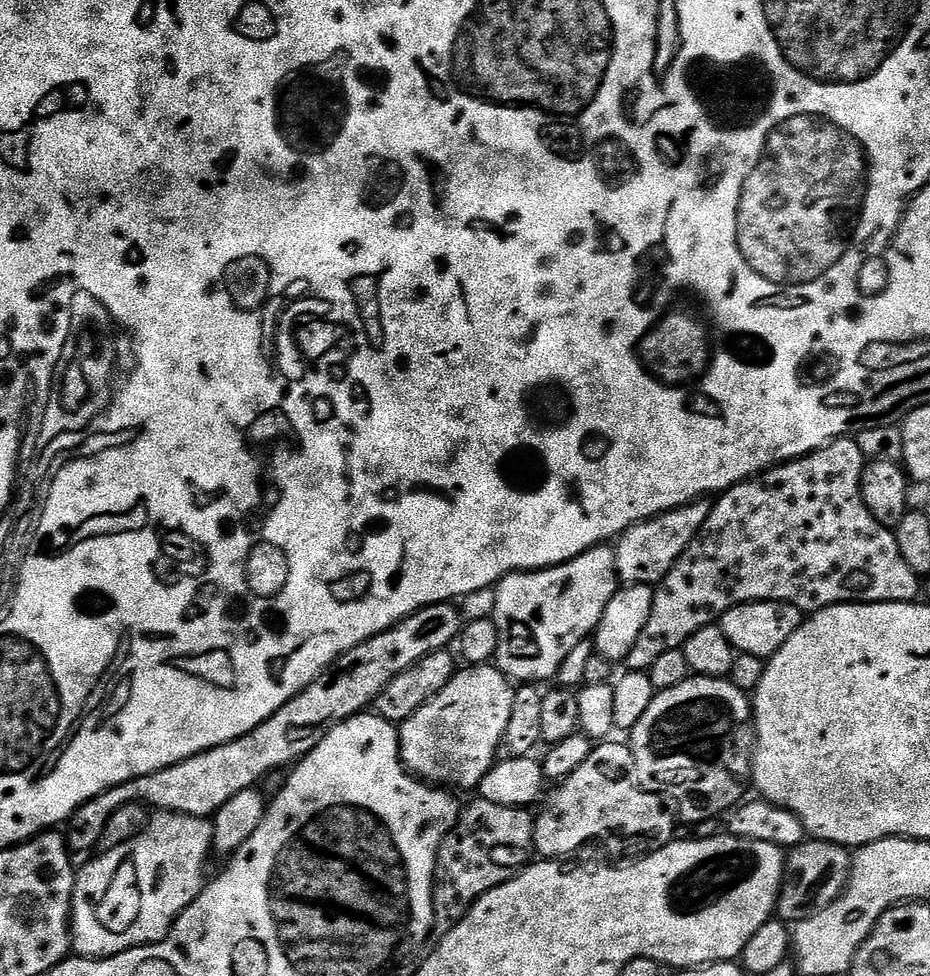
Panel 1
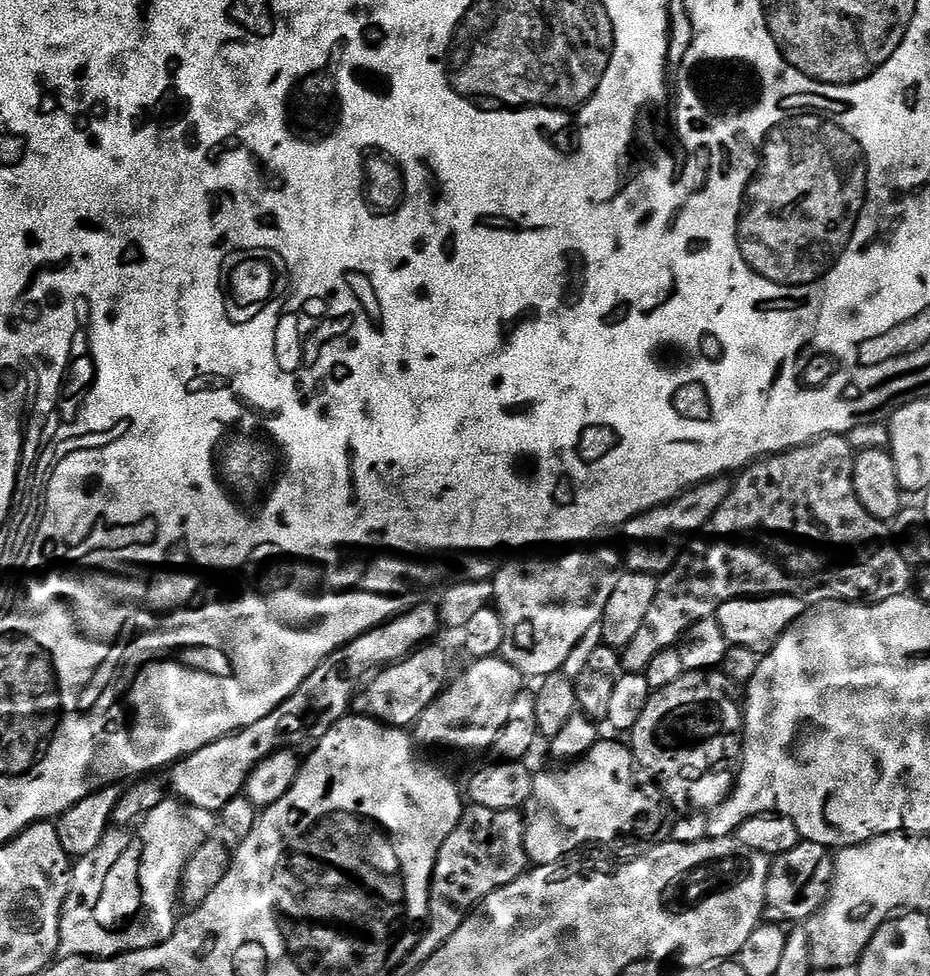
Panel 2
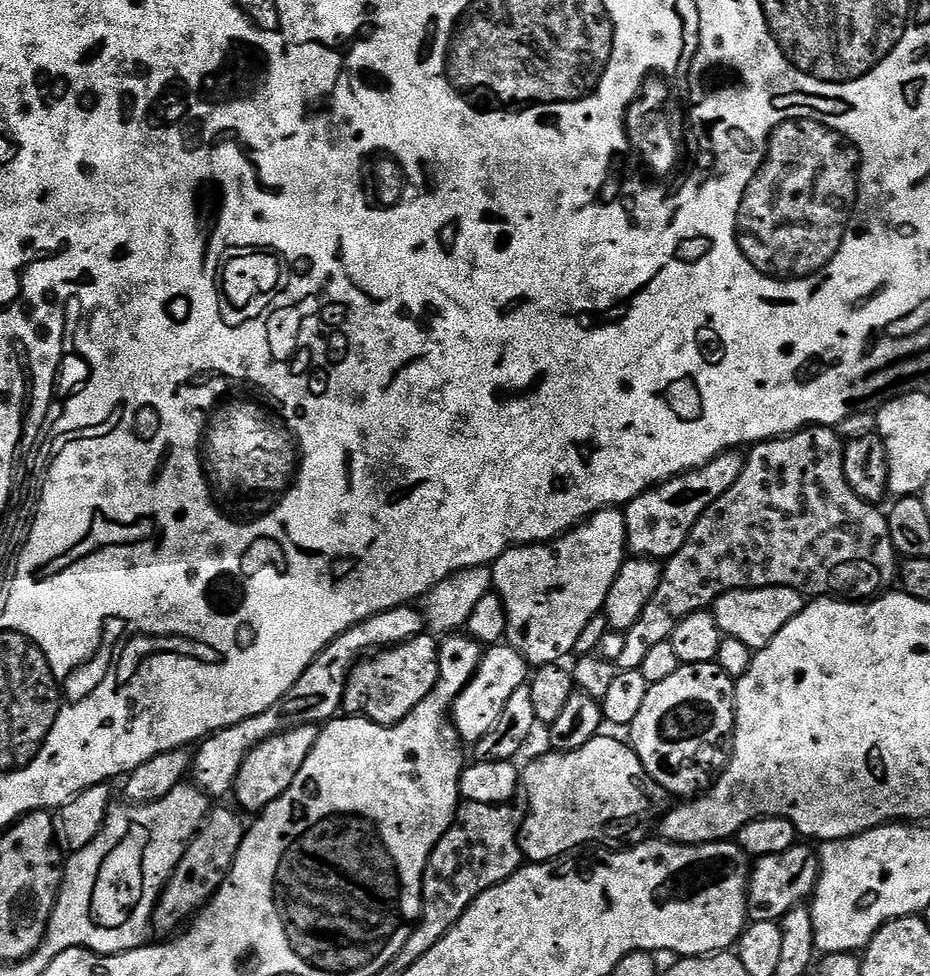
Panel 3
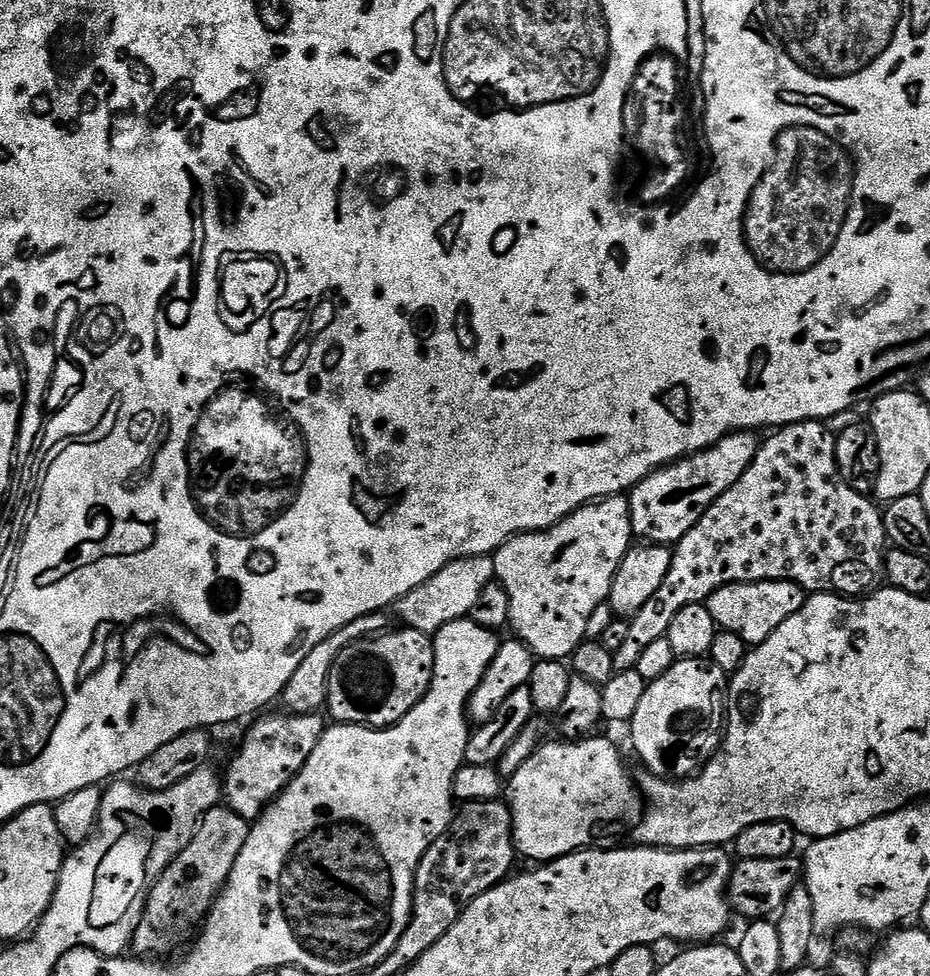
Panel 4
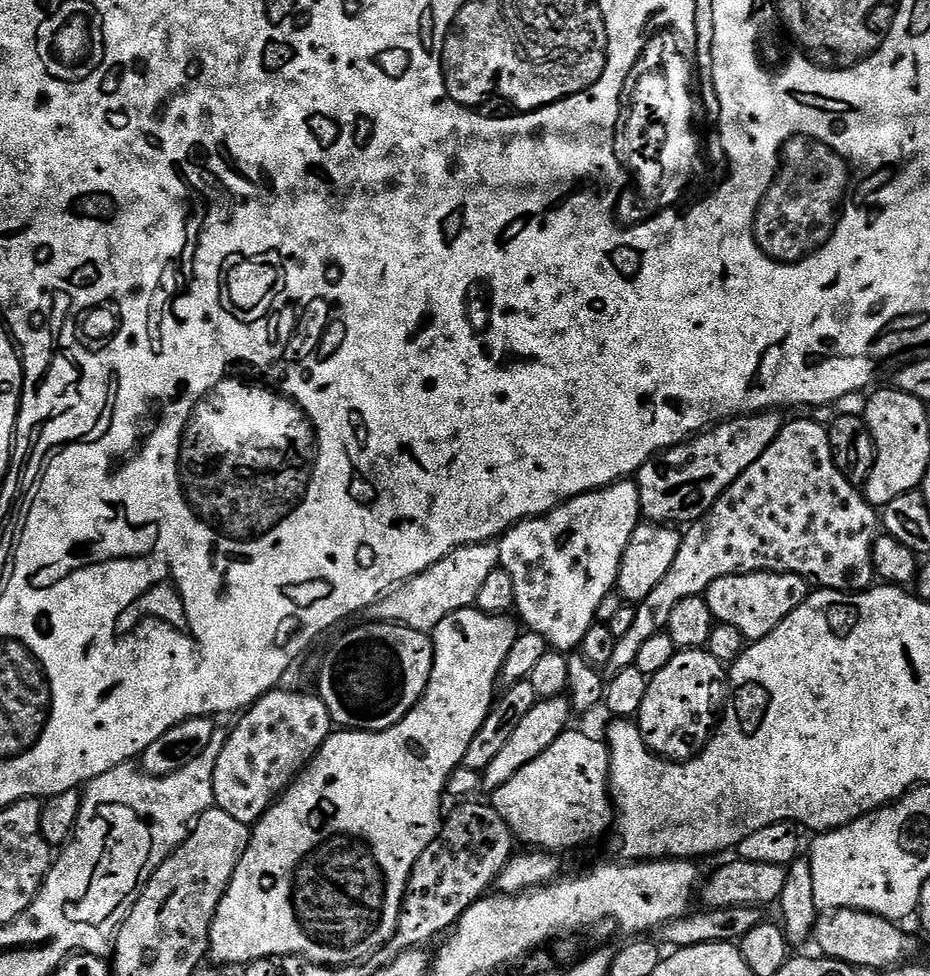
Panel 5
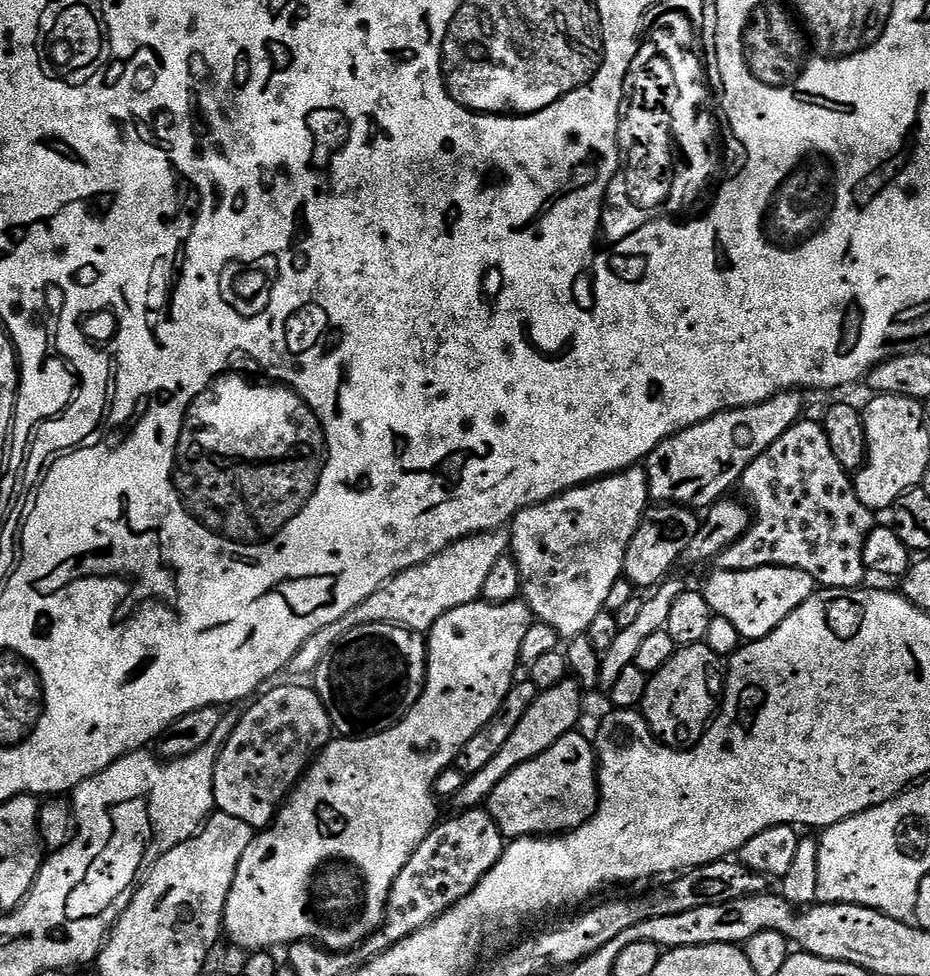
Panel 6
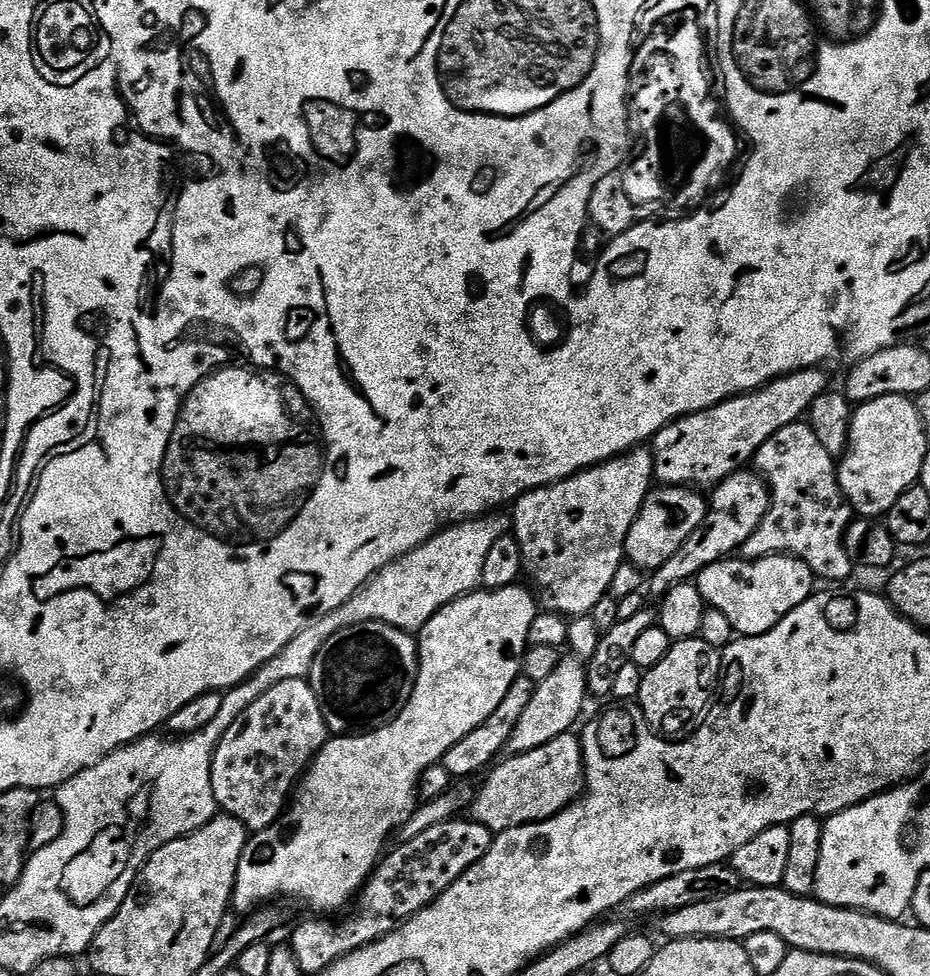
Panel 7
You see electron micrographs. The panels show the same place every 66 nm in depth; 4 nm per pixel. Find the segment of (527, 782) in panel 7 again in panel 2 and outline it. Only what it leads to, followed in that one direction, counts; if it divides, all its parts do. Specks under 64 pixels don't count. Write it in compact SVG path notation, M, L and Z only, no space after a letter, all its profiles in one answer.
M607 738L601 739L586 755L571 761L565 768L568 768L565 772L537 771L532 782L532 817L527 817L524 837L526 854L533 865L561 863L575 848L592 844L595 840L600 844L612 844L623 836L629 836L632 840L656 842L661 839L660 832L673 831L674 816L668 801L659 795L651 796L632 781L634 757L627 743L615 744Z

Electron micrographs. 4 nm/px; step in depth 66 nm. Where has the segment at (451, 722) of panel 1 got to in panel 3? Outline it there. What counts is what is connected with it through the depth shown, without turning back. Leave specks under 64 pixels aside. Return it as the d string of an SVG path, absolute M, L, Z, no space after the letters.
M506 642L491 645L481 655L480 665L470 678L470 682L458 694L458 698L452 703L451 718L452 725L460 735L461 741L475 746L490 730L494 730L494 725L498 723L498 718L502 718L502 710L506 710L506 701L514 695L514 690L525 687L530 679L530 665L527 660L518 654Z

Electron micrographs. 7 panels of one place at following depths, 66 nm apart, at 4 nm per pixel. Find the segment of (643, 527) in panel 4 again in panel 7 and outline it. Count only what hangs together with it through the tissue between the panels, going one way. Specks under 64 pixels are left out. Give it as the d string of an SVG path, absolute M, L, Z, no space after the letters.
M820 366L787 372L752 392L731 396L713 408L680 416L650 441L653 477L664 486L695 486L700 490L721 484L755 457L766 438L778 434L782 426L797 423L814 398L829 391L828 376L824 372L827 371Z

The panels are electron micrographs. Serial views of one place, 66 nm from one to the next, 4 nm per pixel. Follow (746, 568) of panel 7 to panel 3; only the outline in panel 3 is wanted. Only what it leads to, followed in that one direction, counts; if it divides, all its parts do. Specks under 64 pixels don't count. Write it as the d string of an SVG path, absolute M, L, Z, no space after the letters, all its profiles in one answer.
M782 586L743 588L721 594L712 603L710 611L725 636L738 638L738 642L746 642L746 646L759 650L772 641L774 634L778 634L778 630L782 630L790 618L802 611L805 603L806 597L801 592Z

